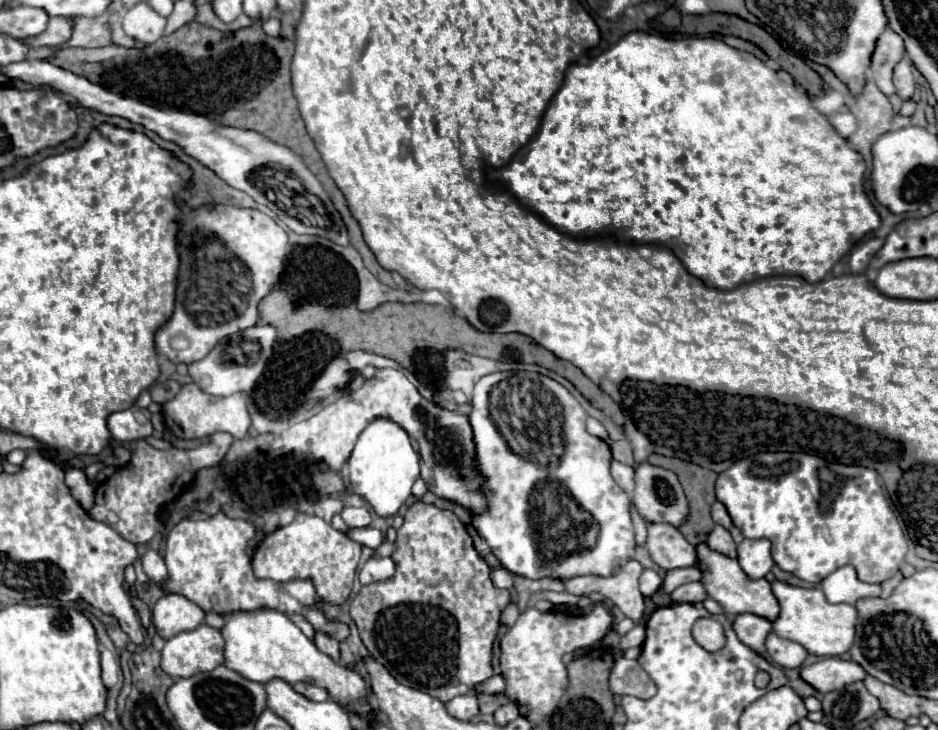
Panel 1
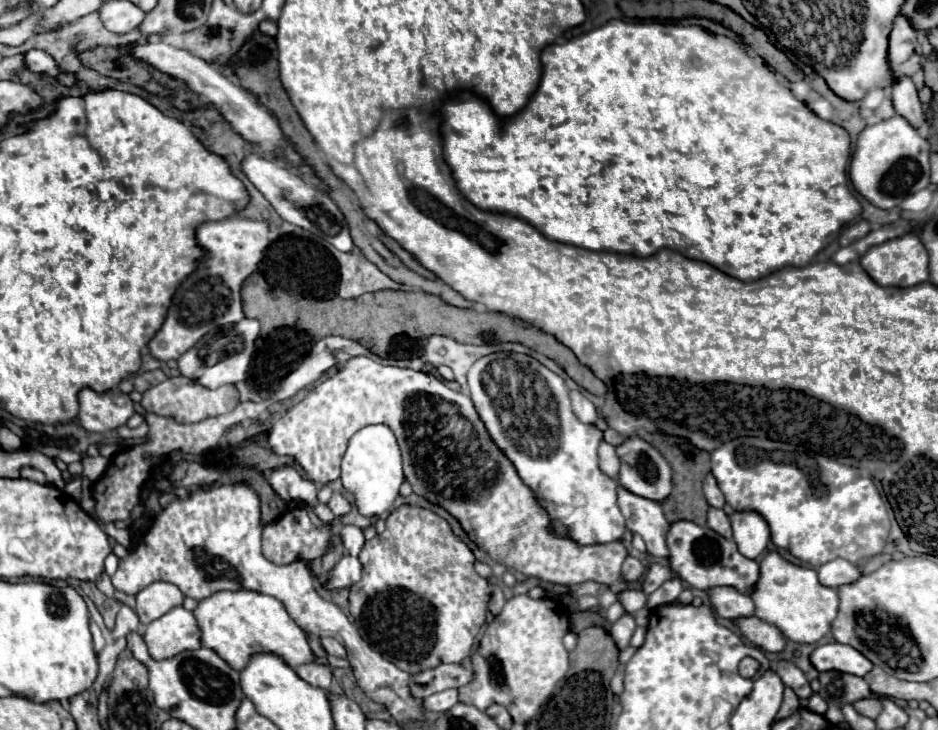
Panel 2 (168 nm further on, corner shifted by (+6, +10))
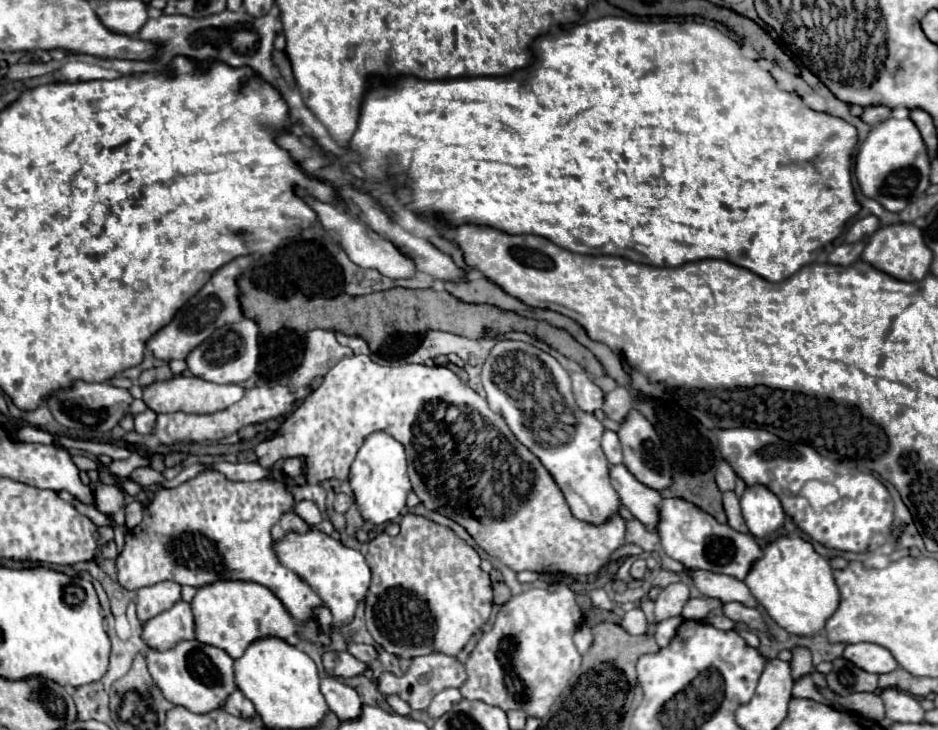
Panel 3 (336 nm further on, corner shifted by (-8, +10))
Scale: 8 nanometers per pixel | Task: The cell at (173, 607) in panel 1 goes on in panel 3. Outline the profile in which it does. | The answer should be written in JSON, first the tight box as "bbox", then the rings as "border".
{"bbox":[137,582,181,622],"border":[[[159,582],[137,590],[137,616],[141,622],[151,620],[155,614],[169,610],[175,602],[181,600],[181,584],[177,582]]]}

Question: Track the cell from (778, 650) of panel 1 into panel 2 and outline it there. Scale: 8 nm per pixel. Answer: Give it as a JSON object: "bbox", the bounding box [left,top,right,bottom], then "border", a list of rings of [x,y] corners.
{"bbox":[733,616,785,652],"border":[[[757,616],[735,618],[733,624],[739,628],[739,632],[741,632],[749,642],[753,642],[757,648],[761,648],[761,650],[765,650],[765,652],[781,652],[783,646],[785,646],[783,634],[781,634],[775,626],[759,620]]]}

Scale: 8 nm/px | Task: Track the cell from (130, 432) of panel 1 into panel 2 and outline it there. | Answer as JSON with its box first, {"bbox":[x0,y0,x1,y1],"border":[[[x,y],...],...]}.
{"bbox":[75,388,133,432],"border":[[[83,388],[77,394],[79,412],[75,422],[83,426],[87,432],[109,432],[125,424],[133,410],[133,402],[119,388],[111,388],[107,392],[97,394],[91,388]]]}

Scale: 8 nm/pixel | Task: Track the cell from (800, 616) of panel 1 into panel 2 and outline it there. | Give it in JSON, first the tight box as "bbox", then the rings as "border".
{"bbox":[751,550,839,644],"border":[[[777,550],[765,554],[759,570],[759,580],[755,582],[751,592],[751,600],[755,602],[755,616],[777,626],[783,636],[793,642],[813,644],[821,640],[829,632],[829,626],[837,616],[839,598],[835,588],[819,584],[817,572],[813,568],[791,564]]]}

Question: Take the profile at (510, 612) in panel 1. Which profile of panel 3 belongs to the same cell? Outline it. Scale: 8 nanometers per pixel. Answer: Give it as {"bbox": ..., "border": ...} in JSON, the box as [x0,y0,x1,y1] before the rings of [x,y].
{"bbox":[493,582,511,604],"border":[[[497,582],[497,584],[493,584],[493,592],[495,592],[495,596],[493,596],[493,602],[495,604],[507,604],[509,600],[511,600],[511,590],[509,590],[509,586],[505,584],[505,582]]]}

